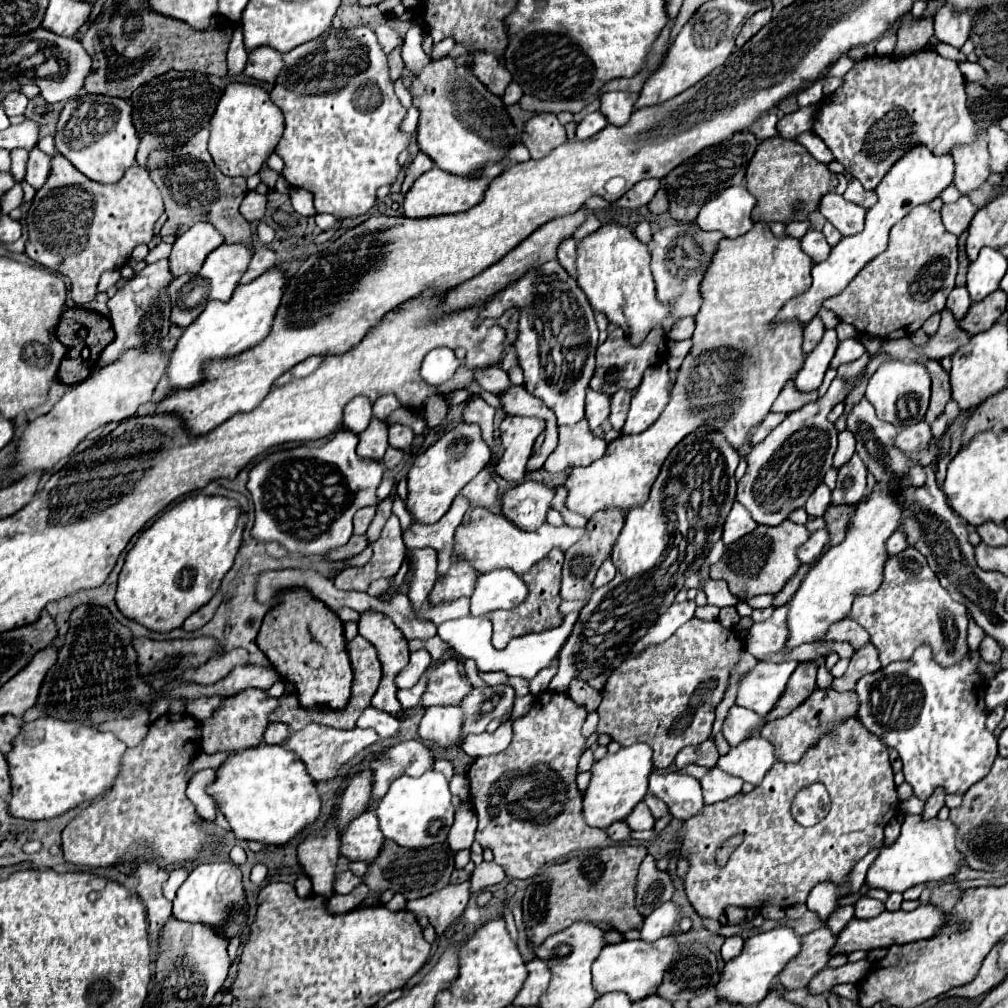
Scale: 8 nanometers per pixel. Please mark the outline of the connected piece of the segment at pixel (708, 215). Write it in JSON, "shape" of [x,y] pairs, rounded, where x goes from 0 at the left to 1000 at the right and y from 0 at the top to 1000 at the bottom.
{"shape":[[[727,185],[697,204],[691,214],[691,222],[695,228],[713,228],[721,236],[731,236],[747,226],[747,206],[749,196],[741,187]]]}

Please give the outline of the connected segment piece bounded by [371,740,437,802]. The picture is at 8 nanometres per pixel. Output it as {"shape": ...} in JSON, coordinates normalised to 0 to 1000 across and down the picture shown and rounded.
{"shape":[[[416,734],[396,736],[390,742],[384,742],[376,752],[368,758],[370,764],[370,796],[384,788],[388,776],[392,772],[404,770],[418,770],[420,766],[428,764],[434,750],[432,746]]]}

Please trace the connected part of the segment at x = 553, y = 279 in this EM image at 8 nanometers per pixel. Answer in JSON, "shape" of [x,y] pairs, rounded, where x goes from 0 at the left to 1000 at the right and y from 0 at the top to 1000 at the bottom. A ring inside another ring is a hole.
{"shape":[[[549,258],[549,260],[541,260],[533,268],[525,268],[511,282],[497,288],[495,294],[483,302],[477,315],[495,315],[507,304],[513,304],[517,308],[511,347],[515,353],[515,363],[521,369],[523,389],[537,395],[551,409],[553,423],[570,423],[580,413],[580,387],[584,385],[584,377],[588,375],[590,345],[592,345],[592,331],[594,331],[588,306],[582,294],[572,284],[572,280],[557,266],[557,262]]]}

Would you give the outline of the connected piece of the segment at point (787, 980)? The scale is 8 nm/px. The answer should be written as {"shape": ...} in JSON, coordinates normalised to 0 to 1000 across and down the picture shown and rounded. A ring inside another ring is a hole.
{"shape":[[[814,921],[811,925],[797,929],[795,944],[773,966],[773,970],[781,982],[799,980],[803,976],[803,972],[820,958],[820,954],[824,950],[824,940],[828,938],[830,929],[824,927],[822,921]],[[811,925],[820,925],[820,927],[813,929]],[[811,931],[814,931],[814,933],[811,933]]]}

